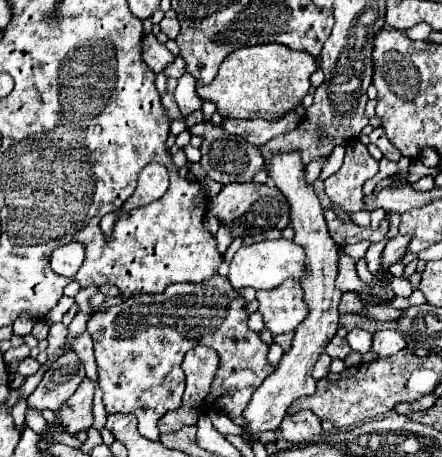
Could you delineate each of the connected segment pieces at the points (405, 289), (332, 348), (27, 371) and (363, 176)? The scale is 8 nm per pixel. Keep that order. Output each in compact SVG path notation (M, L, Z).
M388 275L386 279L390 281L390 287L392 287L392 291L394 291L396 295L400 295L400 297L406 297L406 295L410 295L410 293L412 293L410 281L406 281L406 279L400 279L400 277L394 277L394 275Z
M336 335L336 337L328 343L326 351L328 351L328 355L332 355L332 357L344 359L344 357L350 353L350 345L348 345L348 341L346 341L344 337L338 337L338 335Z
M26 357L20 365L18 365L18 369L16 369L16 375L22 375L22 377L28 377L28 375L32 375L34 371L38 371L38 367L40 367L40 363L36 361L36 359L32 359L32 357Z
M360 141L346 145L344 165L324 181L326 195L344 211L356 213L364 209L362 185L366 179L378 173L378 161L368 153Z

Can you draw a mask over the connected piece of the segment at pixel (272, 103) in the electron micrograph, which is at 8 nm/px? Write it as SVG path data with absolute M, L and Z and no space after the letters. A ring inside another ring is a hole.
M278 43L244 47L230 53L210 83L210 87L198 87L198 95L204 101L214 101L222 117L238 119L268 119L276 121L286 113L302 105L302 99L310 91L310 75L318 69L318 59L306 51L294 51Z

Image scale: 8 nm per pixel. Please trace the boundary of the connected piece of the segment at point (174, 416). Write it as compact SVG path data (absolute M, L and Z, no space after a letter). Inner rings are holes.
M200 345L186 353L182 369L188 379L188 389L182 397L182 407L168 411L158 421L160 433L174 433L184 425L196 425L196 421L204 415L202 403L210 393L212 379L216 377L218 367L220 367L220 357L212 347Z

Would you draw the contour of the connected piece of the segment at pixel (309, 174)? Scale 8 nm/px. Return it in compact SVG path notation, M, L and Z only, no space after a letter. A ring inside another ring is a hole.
M320 157L320 159L314 159L312 163L308 163L308 167L306 167L306 181L308 183L314 183L314 179L320 175L326 161L328 161L328 157Z

